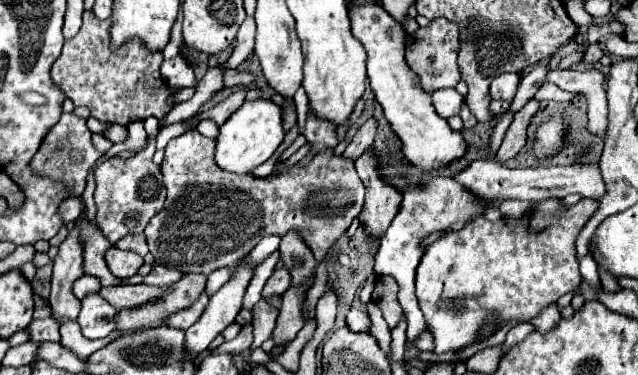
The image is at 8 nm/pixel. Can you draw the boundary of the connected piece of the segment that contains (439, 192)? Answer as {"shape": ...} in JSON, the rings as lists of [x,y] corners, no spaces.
{"shape":[[[433,176],[423,186],[415,186],[403,194],[401,210],[399,210],[397,218],[393,218],[385,238],[381,240],[381,244],[377,248],[373,270],[375,270],[375,274],[393,276],[399,284],[399,304],[407,318],[407,344],[413,344],[419,338],[419,334],[423,334],[427,330],[423,312],[417,304],[415,286],[413,286],[415,268],[419,266],[419,260],[425,254],[423,240],[437,232],[459,232],[469,222],[483,216],[489,208],[499,208],[499,202],[487,204],[481,198],[477,198],[471,190],[461,186],[457,180],[445,178],[445,176]]]}

